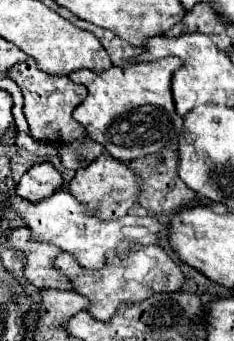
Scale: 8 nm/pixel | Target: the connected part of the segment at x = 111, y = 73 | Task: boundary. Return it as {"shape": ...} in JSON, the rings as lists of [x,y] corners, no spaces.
{"shape":[[[180,58],[138,62],[126,68],[112,66],[104,72],[78,70],[70,80],[88,88],[86,100],[74,110],[74,118],[86,128],[94,142],[100,142],[116,160],[132,162],[166,148],[182,132],[184,120],[176,114],[170,90],[172,74],[182,66]]]}

